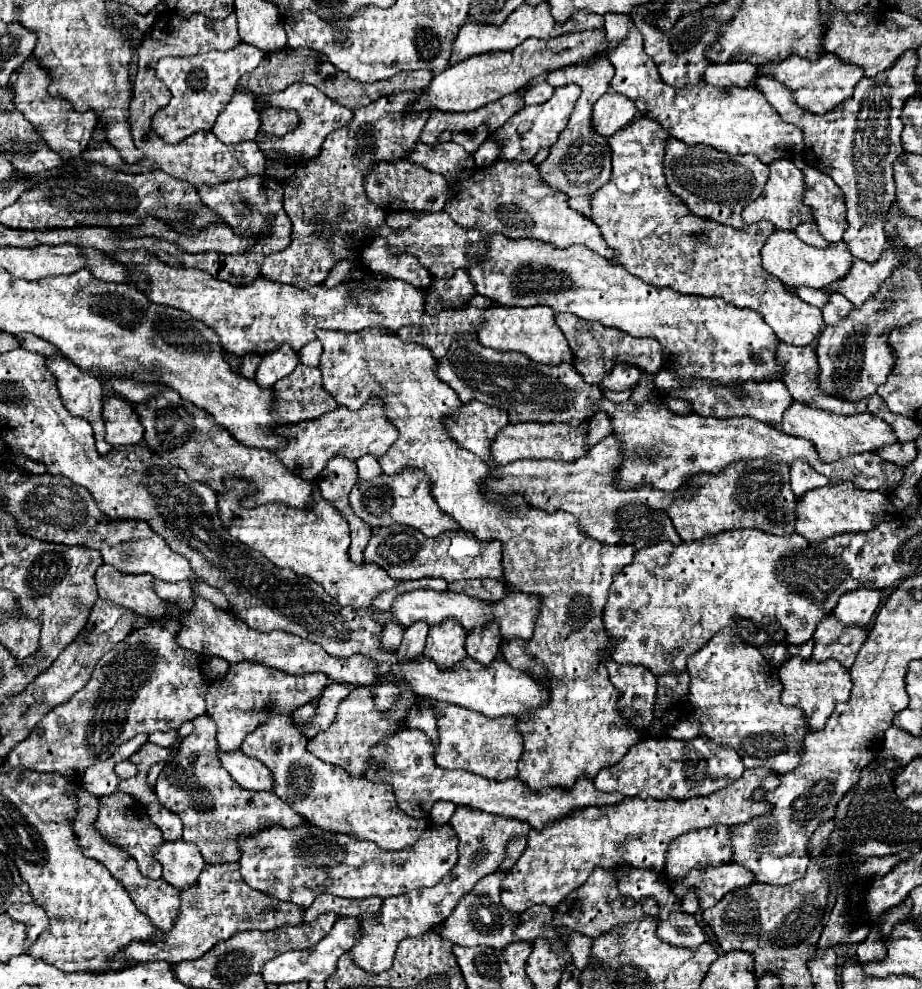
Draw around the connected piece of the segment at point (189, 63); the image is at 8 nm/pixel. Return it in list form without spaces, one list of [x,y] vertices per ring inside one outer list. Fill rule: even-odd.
[[[240,42],[238,46],[224,52],[212,50],[198,56],[186,56],[186,58],[168,56],[158,60],[156,76],[170,88],[172,100],[166,108],[160,108],[152,116],[152,130],[166,144],[178,144],[198,130],[212,130],[218,114],[222,112],[222,108],[226,108],[230,98],[234,96],[240,76],[252,72],[260,64],[262,56],[264,52],[260,48]]]

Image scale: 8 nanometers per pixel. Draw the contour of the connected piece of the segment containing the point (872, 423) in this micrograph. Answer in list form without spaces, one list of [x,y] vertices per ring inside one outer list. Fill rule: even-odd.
[[[794,402],[784,412],[784,418],[780,424],[776,424],[776,428],[782,430],[784,434],[810,440],[824,462],[836,462],[840,458],[848,458],[848,456],[864,454],[864,452],[878,452],[884,446],[898,444],[898,438],[894,436],[894,430],[890,428],[890,424],[886,424],[882,418],[874,414],[864,412],[854,416],[840,416],[840,414],[818,410],[818,408],[806,408],[806,404],[798,404],[798,402]]]

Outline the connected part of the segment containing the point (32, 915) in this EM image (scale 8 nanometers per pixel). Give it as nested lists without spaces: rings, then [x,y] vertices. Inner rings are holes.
[[[30,902],[30,904],[14,904],[6,910],[14,920],[24,922],[26,930],[28,930],[28,938],[26,938],[26,948],[38,938],[38,934],[42,934],[48,926],[50,926],[50,918],[46,916],[44,908]]]

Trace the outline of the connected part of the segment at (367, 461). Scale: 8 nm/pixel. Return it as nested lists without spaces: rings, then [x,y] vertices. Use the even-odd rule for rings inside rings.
[[[362,456],[360,460],[356,460],[356,464],[358,464],[358,482],[368,480],[370,476],[382,474],[382,468],[374,456]]]

